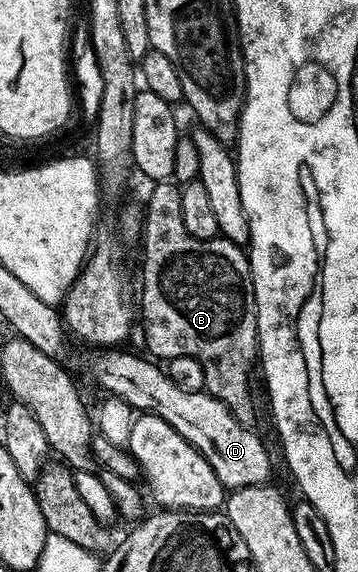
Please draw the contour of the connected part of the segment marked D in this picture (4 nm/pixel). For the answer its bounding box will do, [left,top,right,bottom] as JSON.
[90,349,271,488]

